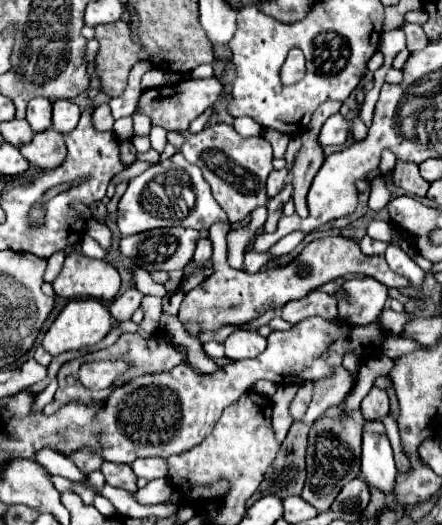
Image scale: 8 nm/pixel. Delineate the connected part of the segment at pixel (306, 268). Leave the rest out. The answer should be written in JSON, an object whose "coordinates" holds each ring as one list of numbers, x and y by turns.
{"coordinates":[[213,224,209,228,209,238,213,242,213,268,215,274,207,278,199,288,185,294,179,320,195,336,201,330,217,330,227,324,245,324,253,318,259,318,267,310,281,310,287,302,305,298,315,288,323,286,329,280,335,280,345,274,363,274,379,280,387,288,409,288,409,280,399,276,397,272,389,270,383,256,365,256,359,250,359,244,351,238,343,236,325,236,321,240,313,240,305,246,305,250,287,266,271,268,267,272,245,274,237,272,227,264,227,232,231,230,229,224]]}

